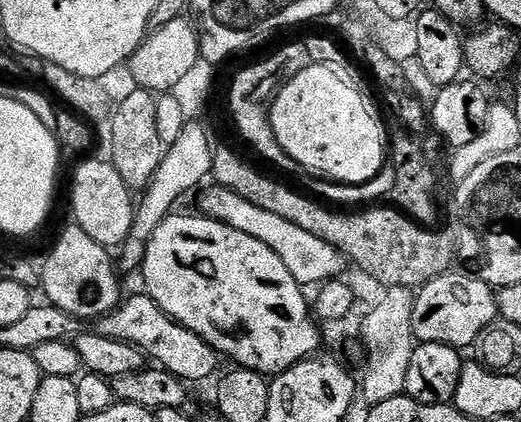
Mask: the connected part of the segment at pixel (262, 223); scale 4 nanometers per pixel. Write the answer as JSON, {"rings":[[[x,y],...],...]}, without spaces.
{"rings":[[[219,186],[212,189],[200,200],[199,211],[210,220],[230,226],[234,230],[242,230],[242,234],[250,234],[250,238],[258,238],[258,242],[266,242],[282,262],[286,262],[286,270],[294,274],[296,281],[302,286],[308,284],[323,285],[335,281],[344,272],[346,257],[330,242],[322,242],[322,238],[314,238],[314,234],[302,230],[302,226],[294,226],[294,222],[286,222],[286,218],[278,218],[278,214],[270,214],[270,210],[258,210],[254,202],[246,202],[246,198],[238,198],[230,190]]]}

